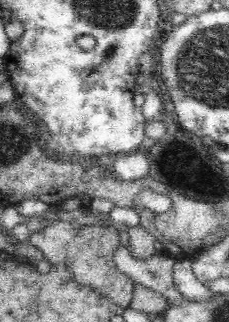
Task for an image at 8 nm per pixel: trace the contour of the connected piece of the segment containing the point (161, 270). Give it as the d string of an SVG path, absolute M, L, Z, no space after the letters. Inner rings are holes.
M123 243L113 250L113 264L137 285L161 293L169 300L182 301L173 283L175 259L167 252L156 252L148 259L136 259Z

